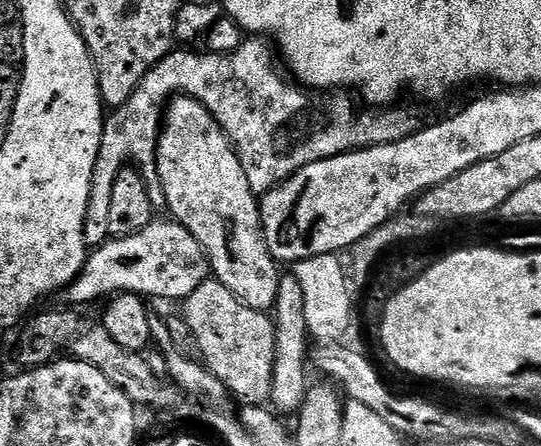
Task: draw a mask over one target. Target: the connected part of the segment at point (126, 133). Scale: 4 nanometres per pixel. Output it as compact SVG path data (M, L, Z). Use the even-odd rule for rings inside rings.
M244 39L243 44L237 46L237 50L229 54L217 54L206 50L200 52L198 56L195 50L172 50L142 79L130 98L104 119L102 146L98 152L97 166L94 167L93 186L85 222L88 245L98 246L108 239L113 186L119 179L119 173L126 167L125 162L132 158L135 163L149 167L156 163L157 144L160 127L164 121L164 111L171 103L172 97L180 94L192 96L203 103L213 118L227 132L235 152L239 155L241 166L248 174L249 186L256 194L266 194L271 189L282 186L290 176L297 174L313 162L333 158L341 152L353 152L361 148L372 148L378 144L401 142L401 138L409 138L421 127L418 114L411 108L367 106L362 112L361 109L355 108L354 102L347 97L350 95L346 91L327 90L322 94L312 94L300 87L298 83L287 84L288 77L277 63L276 49L266 39Z

